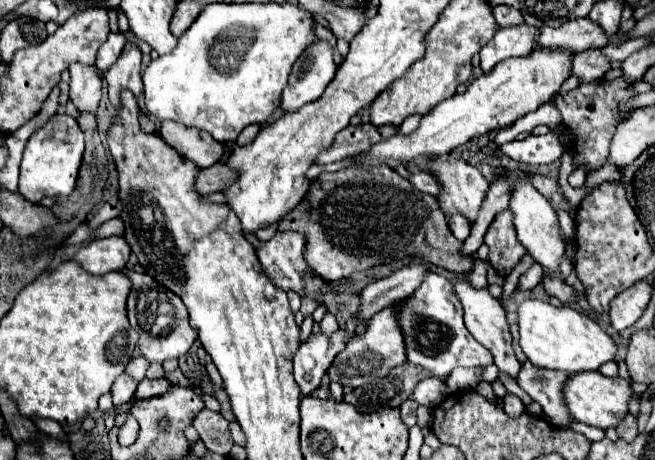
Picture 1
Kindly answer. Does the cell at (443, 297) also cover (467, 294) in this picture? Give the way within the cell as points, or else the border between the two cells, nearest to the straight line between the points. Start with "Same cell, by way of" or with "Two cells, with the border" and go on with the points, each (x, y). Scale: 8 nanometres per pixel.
Two cells, with the border (450, 280), (454, 292), (460, 304), (462, 304), (465, 327), (468, 328), (470, 334), (483, 347)

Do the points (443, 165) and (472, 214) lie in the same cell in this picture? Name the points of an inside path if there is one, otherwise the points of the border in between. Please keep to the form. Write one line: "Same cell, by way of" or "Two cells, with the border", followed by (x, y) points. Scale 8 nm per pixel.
Same cell, by way of (467, 210)

